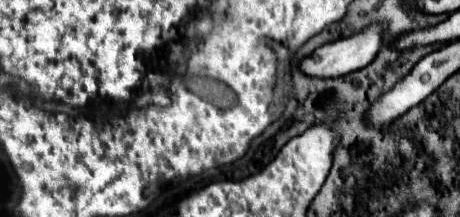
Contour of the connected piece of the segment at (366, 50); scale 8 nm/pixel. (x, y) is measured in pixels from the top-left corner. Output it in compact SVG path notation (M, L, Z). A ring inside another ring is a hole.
M372 25L348 39L326 43L300 61L300 71L318 79L336 79L358 71L366 67L380 51L382 31L382 25Z

